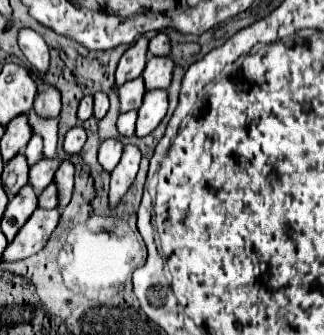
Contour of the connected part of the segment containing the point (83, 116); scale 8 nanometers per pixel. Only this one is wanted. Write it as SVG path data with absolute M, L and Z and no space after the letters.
M84 96L78 104L78 120L88 120L92 118L92 96Z

